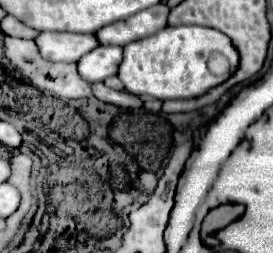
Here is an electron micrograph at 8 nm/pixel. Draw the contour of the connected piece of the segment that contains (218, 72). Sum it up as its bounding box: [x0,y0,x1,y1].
[118,26,238,98]

